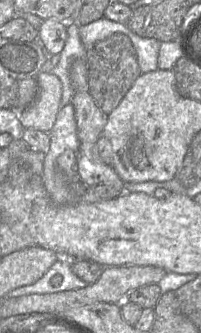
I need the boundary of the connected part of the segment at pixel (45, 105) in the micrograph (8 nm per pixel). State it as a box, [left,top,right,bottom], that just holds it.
[18,72,61,132]

